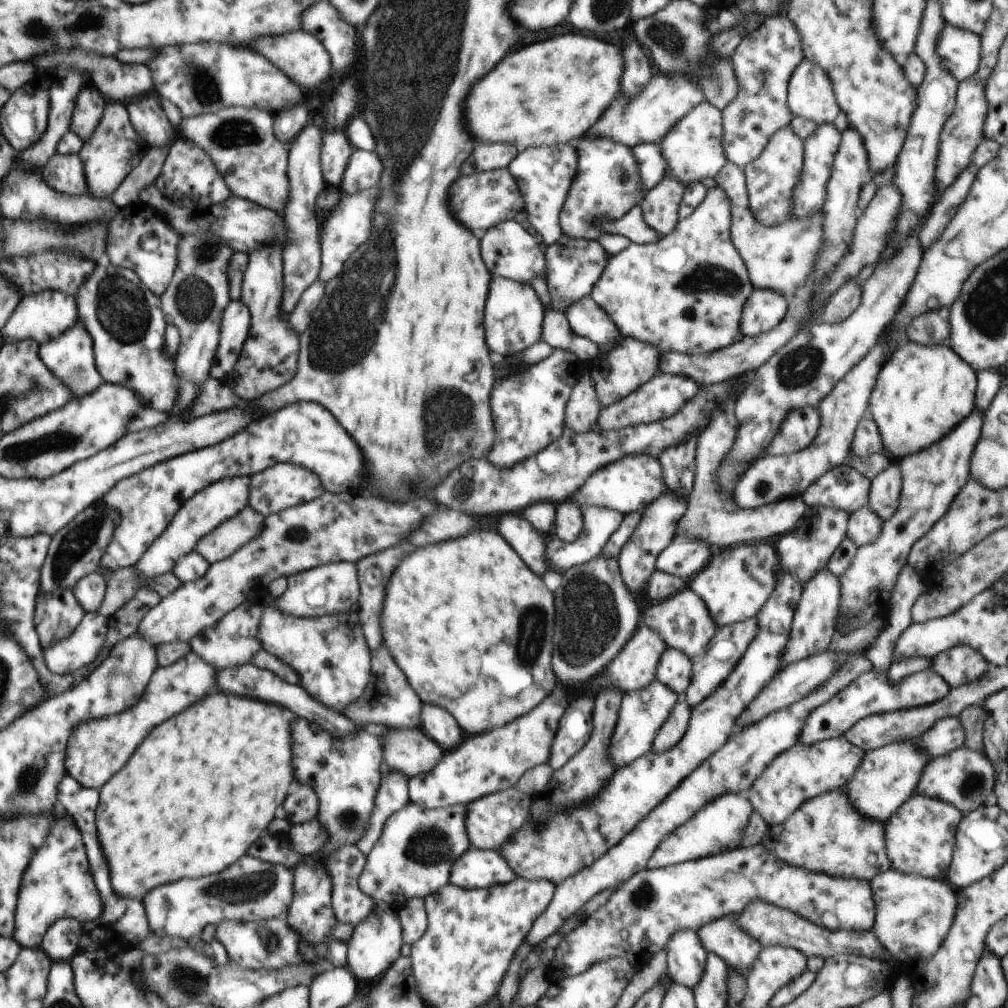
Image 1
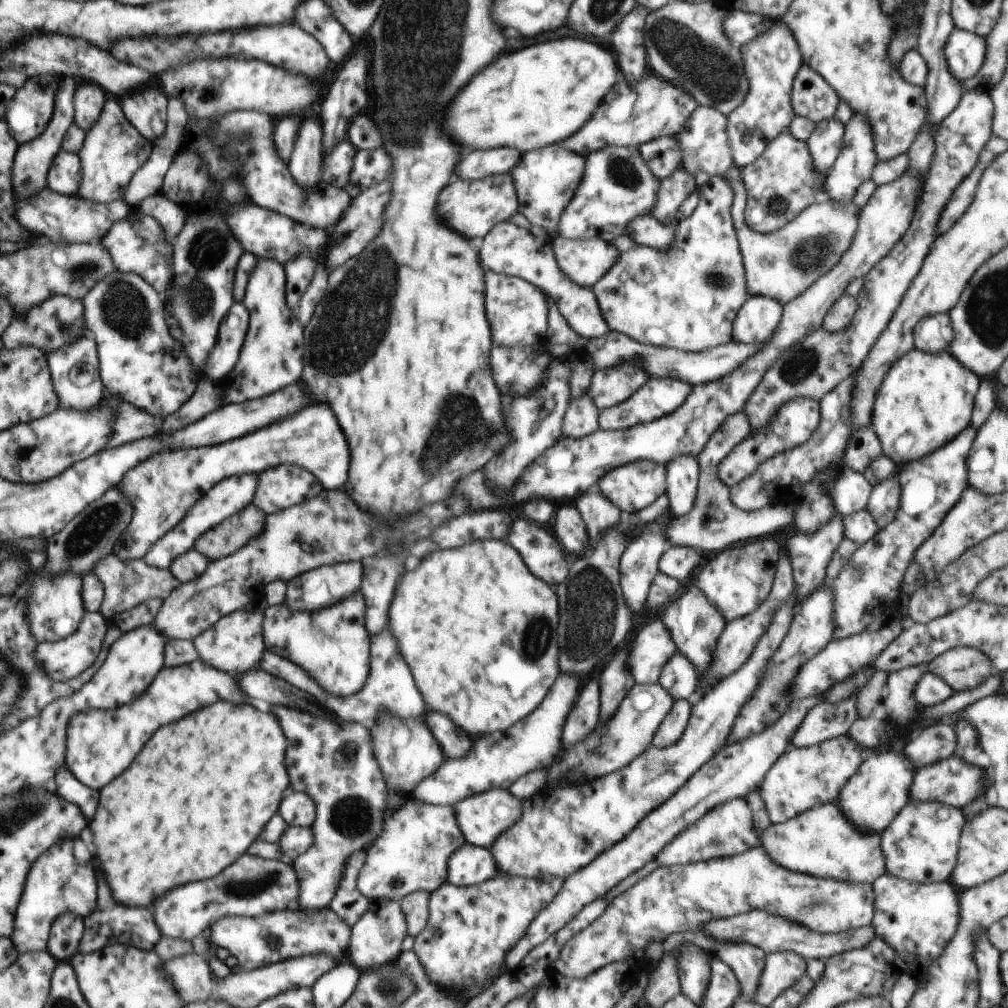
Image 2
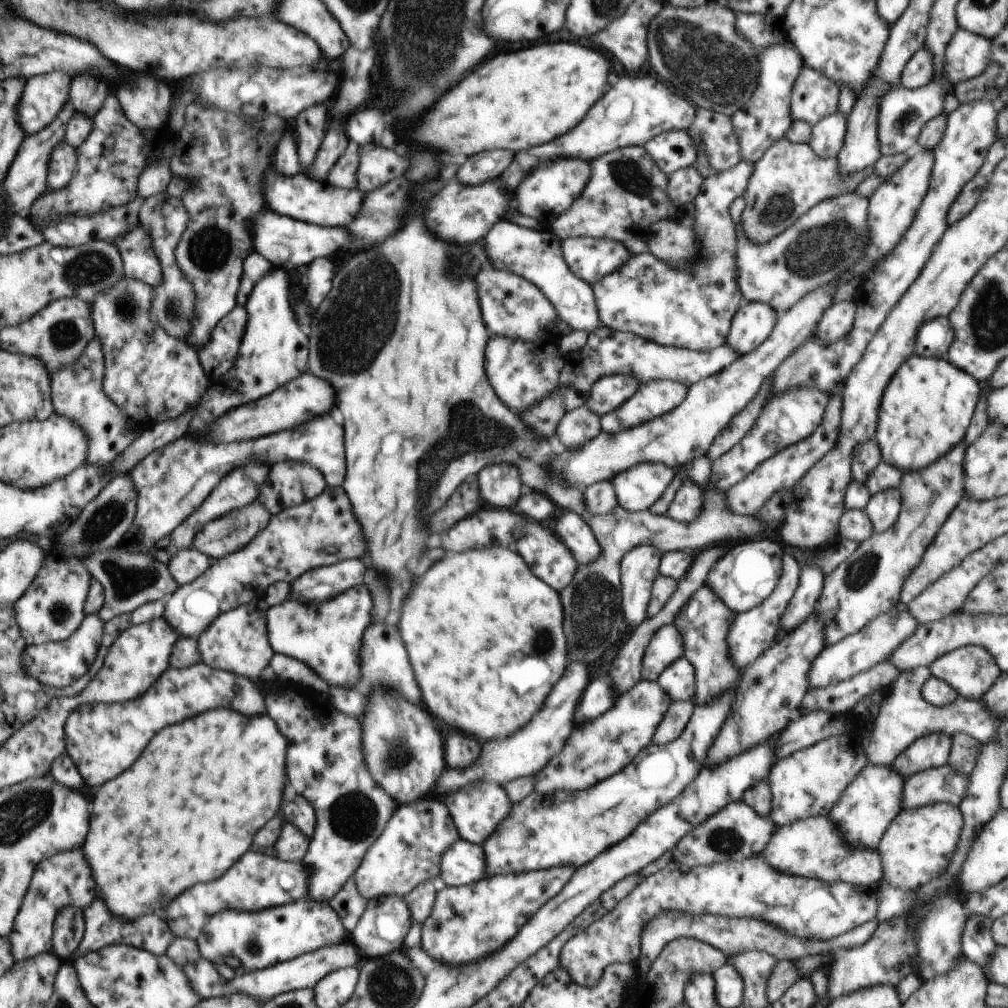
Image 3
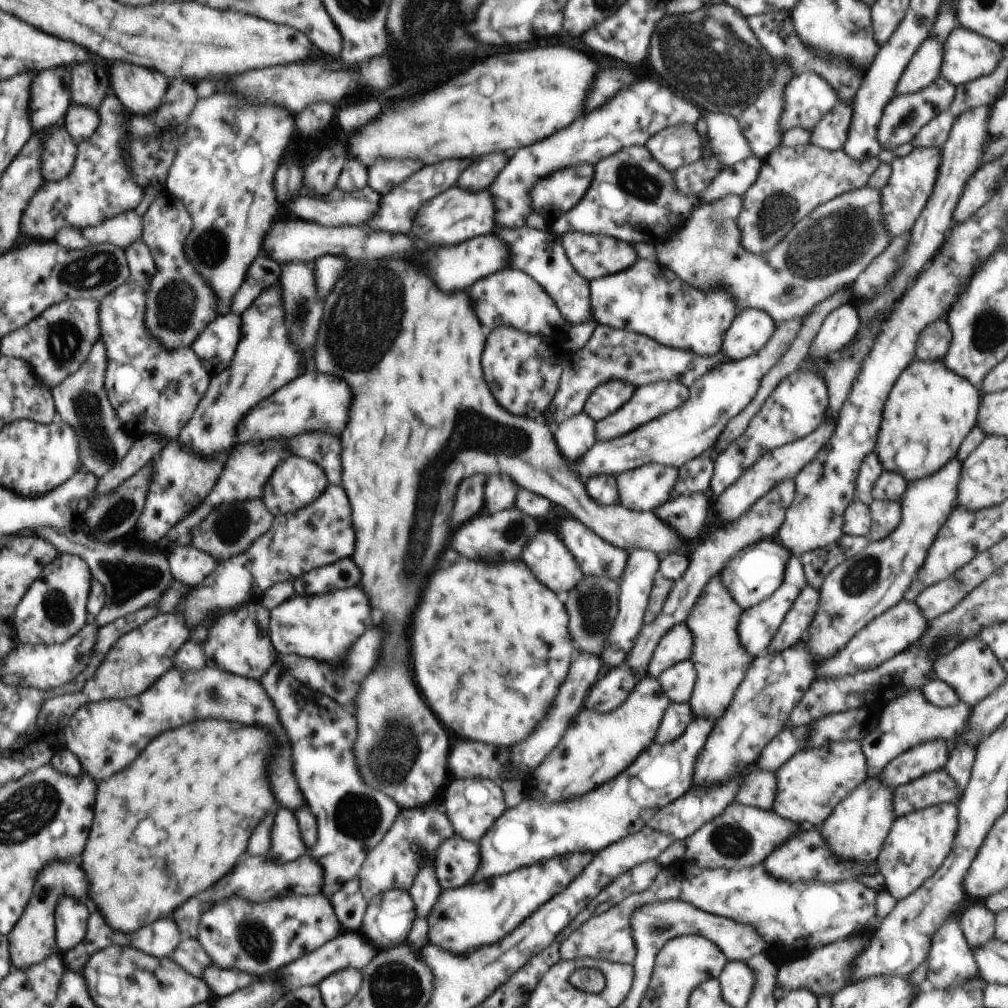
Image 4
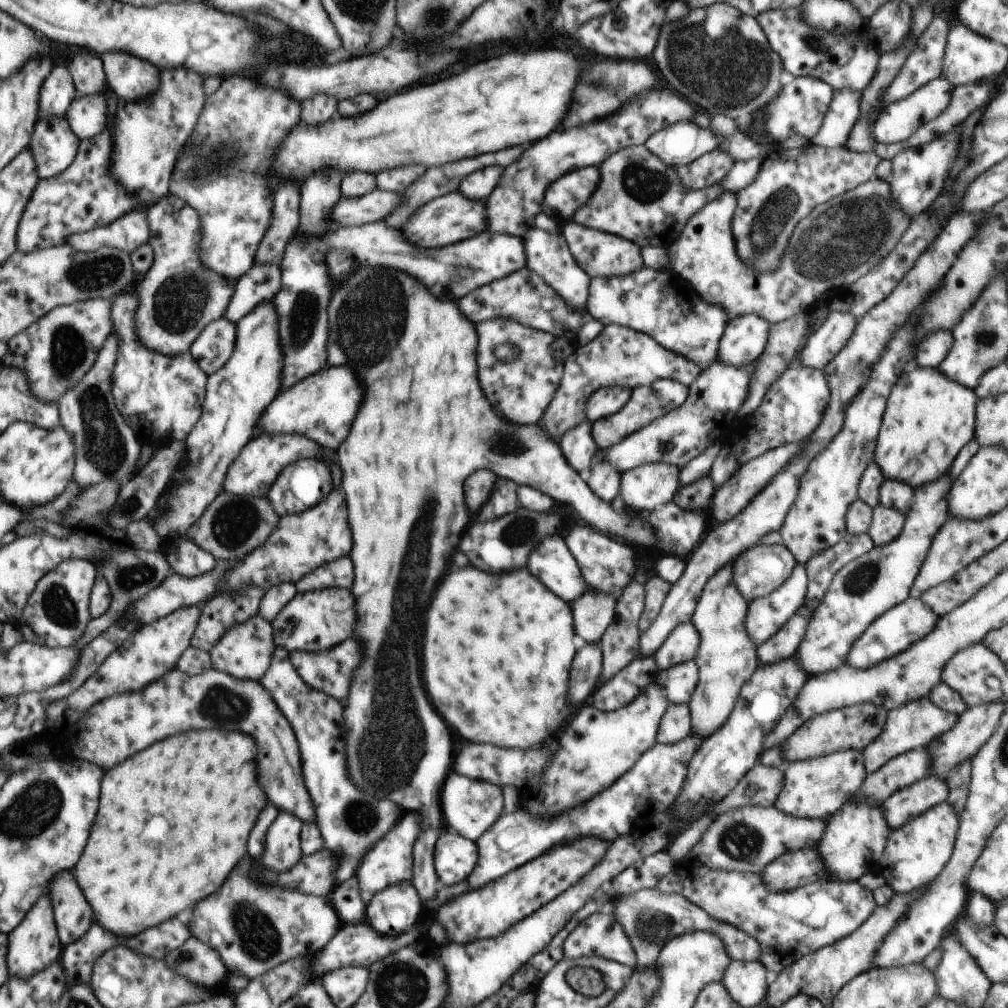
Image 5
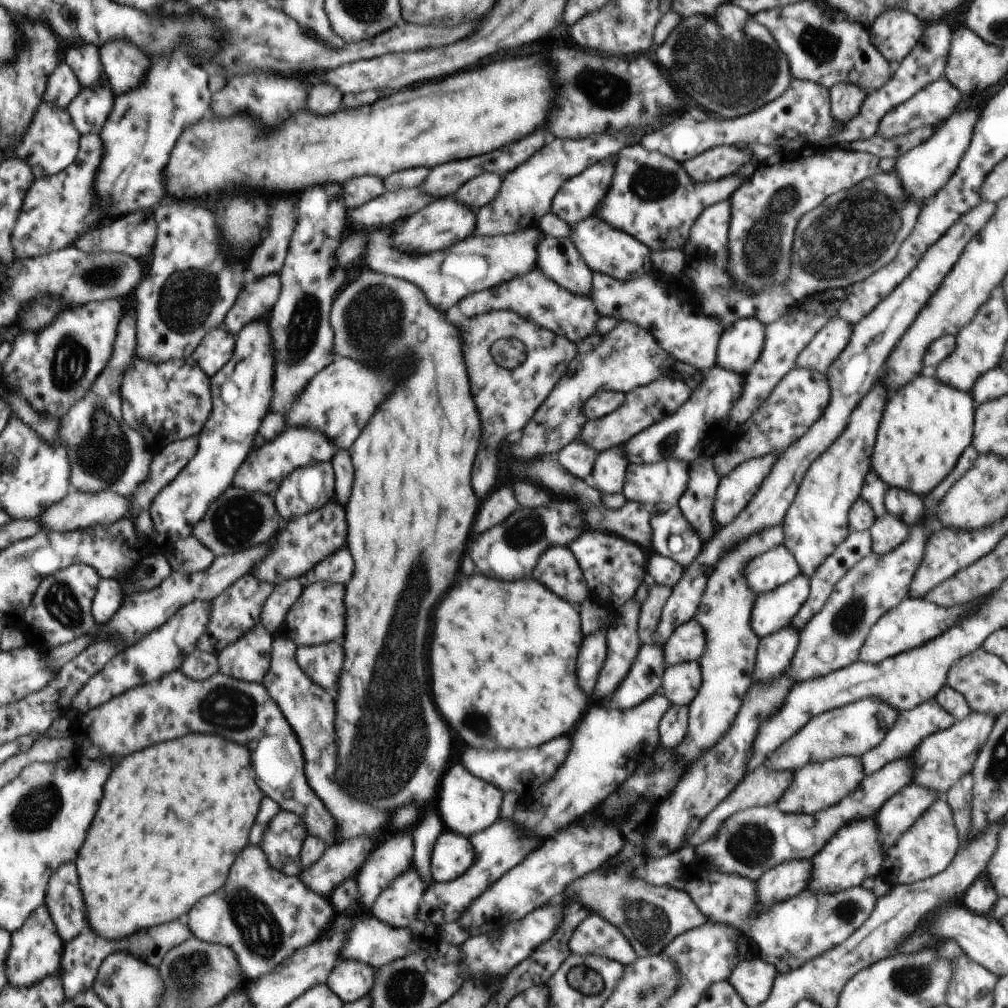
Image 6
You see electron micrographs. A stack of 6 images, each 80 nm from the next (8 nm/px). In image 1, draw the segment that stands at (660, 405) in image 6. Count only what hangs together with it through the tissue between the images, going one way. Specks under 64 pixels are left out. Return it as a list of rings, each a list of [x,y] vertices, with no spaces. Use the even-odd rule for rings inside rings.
[[[658,372],[649,381],[639,386],[632,394],[625,396],[622,400],[610,406],[601,407],[597,426],[599,429],[604,430],[620,430],[632,425],[648,424],[663,418],[670,418],[692,397],[696,397],[699,390],[699,384],[694,382],[692,378]]]

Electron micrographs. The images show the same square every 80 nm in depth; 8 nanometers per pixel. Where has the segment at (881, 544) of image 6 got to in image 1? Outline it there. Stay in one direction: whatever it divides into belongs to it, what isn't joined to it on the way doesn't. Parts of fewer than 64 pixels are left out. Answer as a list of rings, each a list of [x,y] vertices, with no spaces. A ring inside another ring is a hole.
[[[893,461],[871,480],[868,506],[883,520],[892,518],[901,493],[903,478],[898,461]]]

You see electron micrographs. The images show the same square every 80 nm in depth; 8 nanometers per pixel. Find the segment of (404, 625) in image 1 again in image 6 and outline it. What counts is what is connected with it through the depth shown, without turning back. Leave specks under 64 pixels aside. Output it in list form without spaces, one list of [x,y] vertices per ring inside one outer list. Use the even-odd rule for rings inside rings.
[[[472,576],[466,584],[464,582],[456,584],[446,594],[446,598],[440,602],[440,606],[436,610],[434,634],[436,634],[436,638],[432,640],[432,660],[430,660],[432,694],[434,694],[438,710],[442,712],[442,716],[446,718],[450,728],[456,730],[458,736],[472,749],[492,750],[496,749],[496,746],[500,746],[500,749],[526,749],[540,746],[552,738],[568,734],[588,708],[588,696],[578,686],[578,678],[576,678],[576,656],[578,656],[578,650],[580,650],[584,637],[578,608],[553,592],[548,592],[545,586],[536,582],[536,579],[532,577],[530,580],[516,580],[516,582],[500,580],[500,584],[498,584],[498,580],[494,580],[494,578]]]

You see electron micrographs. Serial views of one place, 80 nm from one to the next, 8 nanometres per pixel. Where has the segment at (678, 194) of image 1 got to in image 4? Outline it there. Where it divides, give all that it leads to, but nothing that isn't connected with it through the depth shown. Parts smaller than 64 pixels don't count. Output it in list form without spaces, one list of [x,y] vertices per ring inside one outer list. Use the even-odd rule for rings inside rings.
[[[709,153],[695,163],[677,168],[673,173],[675,185],[685,195],[700,195],[724,168],[725,166]]]

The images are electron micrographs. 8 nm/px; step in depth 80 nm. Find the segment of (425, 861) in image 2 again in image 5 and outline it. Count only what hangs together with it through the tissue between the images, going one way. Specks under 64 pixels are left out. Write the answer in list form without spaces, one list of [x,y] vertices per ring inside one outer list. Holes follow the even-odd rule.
[[[408,814],[398,824],[395,824],[384,838],[381,838],[372,848],[366,851],[355,872],[359,884],[359,893],[366,906],[374,898],[374,895],[381,890],[401,882],[412,882],[413,846],[420,829],[420,818],[416,814]]]

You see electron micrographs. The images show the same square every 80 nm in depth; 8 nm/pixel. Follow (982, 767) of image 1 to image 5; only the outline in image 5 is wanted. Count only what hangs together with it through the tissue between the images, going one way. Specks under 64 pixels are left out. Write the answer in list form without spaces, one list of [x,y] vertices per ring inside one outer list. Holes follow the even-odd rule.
[[[926,776],[910,786],[897,790],[881,806],[891,832],[910,819],[948,798],[949,786],[946,778]]]

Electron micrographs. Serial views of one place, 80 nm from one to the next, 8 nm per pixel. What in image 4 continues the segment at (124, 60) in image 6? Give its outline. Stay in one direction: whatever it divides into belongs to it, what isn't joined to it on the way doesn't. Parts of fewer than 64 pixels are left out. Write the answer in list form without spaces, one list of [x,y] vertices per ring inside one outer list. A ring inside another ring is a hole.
[[[114,62],[110,68],[110,84],[114,86],[114,94],[126,104],[126,110],[138,116],[150,114],[162,104],[168,90],[164,74],[128,62]]]

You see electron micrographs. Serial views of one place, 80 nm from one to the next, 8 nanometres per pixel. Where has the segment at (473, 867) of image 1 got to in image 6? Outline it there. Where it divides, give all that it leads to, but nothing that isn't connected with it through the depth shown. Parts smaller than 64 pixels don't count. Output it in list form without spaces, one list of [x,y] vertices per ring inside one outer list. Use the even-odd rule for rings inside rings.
[[[442,830],[431,854],[431,878],[447,883],[461,877],[474,864],[475,850],[465,836]]]

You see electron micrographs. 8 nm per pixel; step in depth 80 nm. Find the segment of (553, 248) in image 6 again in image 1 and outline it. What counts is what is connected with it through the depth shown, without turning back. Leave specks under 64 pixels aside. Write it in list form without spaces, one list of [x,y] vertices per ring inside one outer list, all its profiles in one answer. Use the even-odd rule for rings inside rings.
[[[514,219],[498,223],[490,227],[490,230],[480,238],[480,244],[482,244],[480,252],[490,274],[523,283],[529,283],[536,276],[542,278],[547,276],[545,252],[542,251],[540,243],[536,242],[534,231],[527,224],[520,224]],[[591,295],[576,301],[565,310],[570,328],[581,337],[591,340],[596,345],[612,345],[621,338],[618,327],[609,314],[598,306]]]

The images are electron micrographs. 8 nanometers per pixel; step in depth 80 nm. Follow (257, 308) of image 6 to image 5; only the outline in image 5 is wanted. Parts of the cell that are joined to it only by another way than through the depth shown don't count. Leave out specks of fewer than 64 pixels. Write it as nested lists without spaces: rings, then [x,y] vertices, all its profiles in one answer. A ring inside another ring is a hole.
[[[254,266],[250,274],[242,275],[235,286],[225,318],[236,324],[258,304],[272,300],[280,290],[280,268],[278,266]]]

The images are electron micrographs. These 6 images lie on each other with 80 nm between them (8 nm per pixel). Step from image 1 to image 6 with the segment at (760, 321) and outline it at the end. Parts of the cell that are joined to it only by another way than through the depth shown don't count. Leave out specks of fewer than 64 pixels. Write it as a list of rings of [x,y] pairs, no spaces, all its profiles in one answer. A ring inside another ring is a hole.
[[[755,318],[740,319],[731,327],[723,330],[717,346],[716,366],[744,376],[751,366],[758,360],[763,349],[765,339],[765,324]]]

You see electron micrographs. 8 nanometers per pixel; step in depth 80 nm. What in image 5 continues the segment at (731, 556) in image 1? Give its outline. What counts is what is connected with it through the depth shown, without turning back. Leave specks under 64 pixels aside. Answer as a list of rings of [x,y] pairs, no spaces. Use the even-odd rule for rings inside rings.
[[[758,544],[735,558],[733,581],[742,596],[752,602],[782,586],[797,564],[783,544]]]

